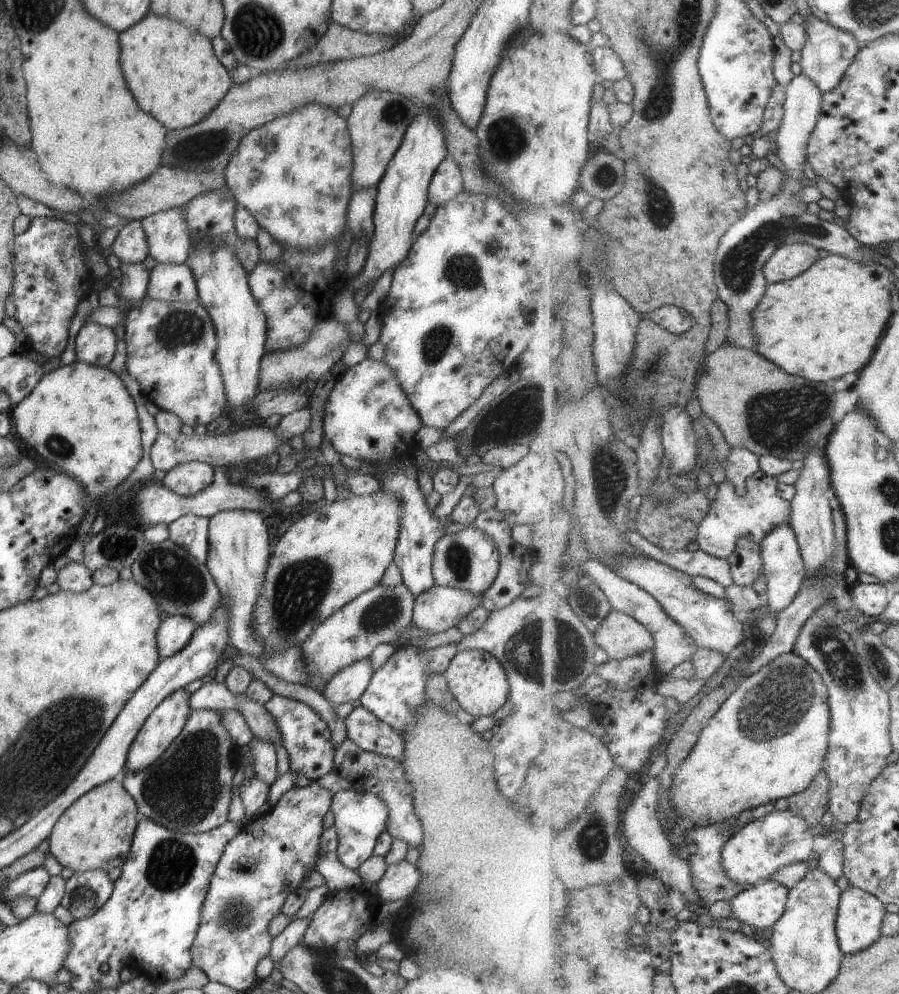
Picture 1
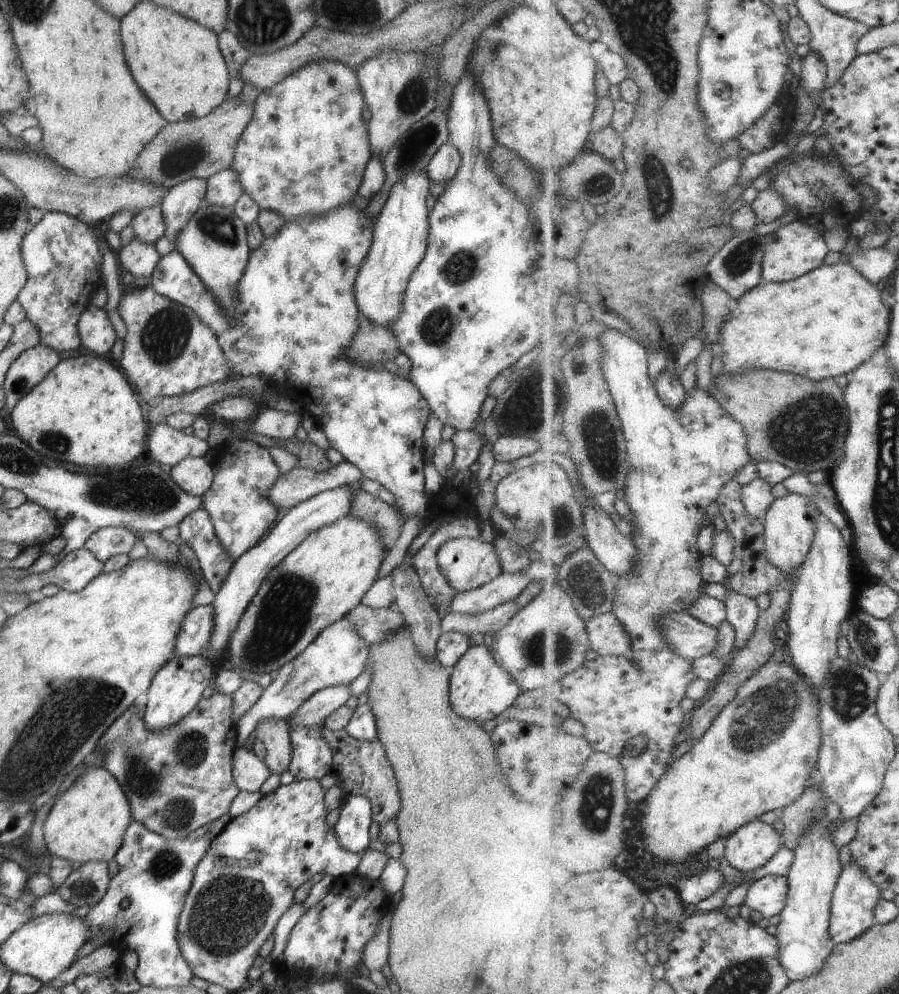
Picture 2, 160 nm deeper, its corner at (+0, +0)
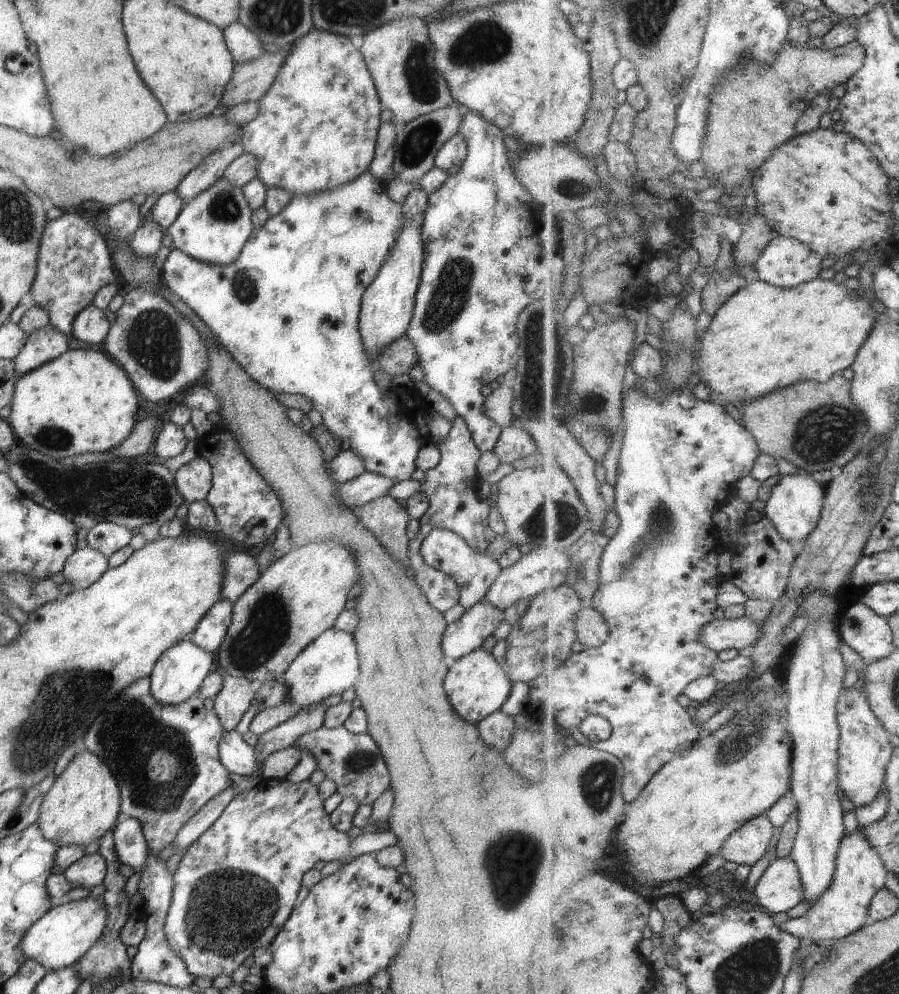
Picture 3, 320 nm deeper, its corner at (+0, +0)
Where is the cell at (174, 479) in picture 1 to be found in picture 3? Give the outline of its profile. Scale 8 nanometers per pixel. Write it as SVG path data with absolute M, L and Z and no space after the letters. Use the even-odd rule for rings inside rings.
M197 455L177 468L174 483L184 502L202 501L211 484L211 469L207 460Z

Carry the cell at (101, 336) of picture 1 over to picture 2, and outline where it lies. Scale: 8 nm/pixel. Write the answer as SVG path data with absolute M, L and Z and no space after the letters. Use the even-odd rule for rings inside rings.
M87 304L80 312L76 327L85 352L99 356L109 352L116 336L104 309Z

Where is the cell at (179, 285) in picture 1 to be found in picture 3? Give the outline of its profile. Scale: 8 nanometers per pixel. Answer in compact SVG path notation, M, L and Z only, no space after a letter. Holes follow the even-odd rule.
M363 171L350 181L344 182L331 190L317 191L307 194L293 195L291 200L277 213L271 215L257 230L247 237L241 250L236 254L234 261L226 265L197 260L179 249L171 249L161 268L161 278L167 288L185 302L193 312L207 325L218 344L223 344L229 350L230 357L243 369L257 384L273 392L287 392L287 394L303 394L312 402L312 406L322 418L325 428L328 428L337 440L349 440L349 448L354 450L364 462L364 470L391 478L395 483L409 479L415 466L415 457L418 450L430 442L428 431L427 412L431 406L415 388L405 392L395 392L395 398L387 398L385 392L379 392L373 381L373 367L371 358L363 350L358 331L358 312L360 298L363 291L375 278L379 267L391 246L400 235L403 226L401 205L389 199L385 192L385 185L378 181L369 171Z

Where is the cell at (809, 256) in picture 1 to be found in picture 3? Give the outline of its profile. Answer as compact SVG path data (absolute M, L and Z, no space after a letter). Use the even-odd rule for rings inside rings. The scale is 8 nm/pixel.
M775 235L755 263L755 270L761 281L792 289L819 279L822 259L808 244Z

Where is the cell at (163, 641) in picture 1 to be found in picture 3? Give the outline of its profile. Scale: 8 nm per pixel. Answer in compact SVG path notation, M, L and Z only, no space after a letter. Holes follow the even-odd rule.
M217 599L211 608L201 617L195 630L189 634L189 640L205 652L212 653L219 648L232 615L232 602Z

